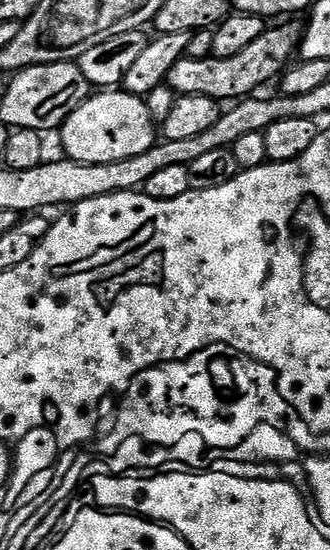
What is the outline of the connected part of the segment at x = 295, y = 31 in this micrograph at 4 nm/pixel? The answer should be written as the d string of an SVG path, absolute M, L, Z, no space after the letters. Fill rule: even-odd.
M290 22L275 23L278 24L275 28L274 25L267 27L266 31L260 34L260 38L252 42L252 46L240 50L240 54L232 58L216 58L212 54L208 58L183 56L180 62L176 62L176 66L172 66L172 70L168 70L166 87L171 88L178 96L204 94L219 102L237 102L253 97L257 88L264 87L269 80L277 81L291 61L299 55L303 25L286 23Z

